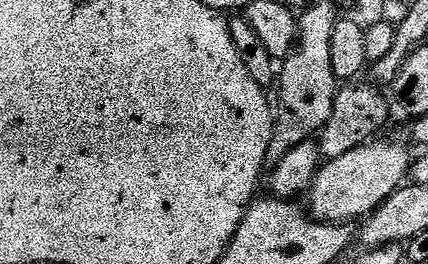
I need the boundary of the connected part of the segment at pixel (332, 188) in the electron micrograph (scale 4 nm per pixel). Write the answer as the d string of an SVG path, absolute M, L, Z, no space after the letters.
M379 140L319 165L312 186L306 193L307 207L317 221L344 224L352 222L348 220L367 218L409 179L410 156L408 160L407 150L400 144Z

